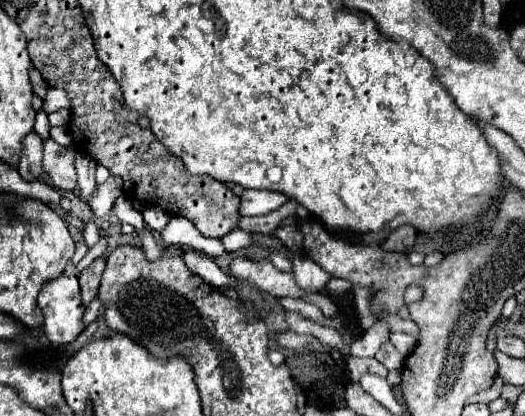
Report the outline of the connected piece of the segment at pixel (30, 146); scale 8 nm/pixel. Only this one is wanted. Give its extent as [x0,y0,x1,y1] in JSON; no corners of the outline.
[18,131,42,181]

